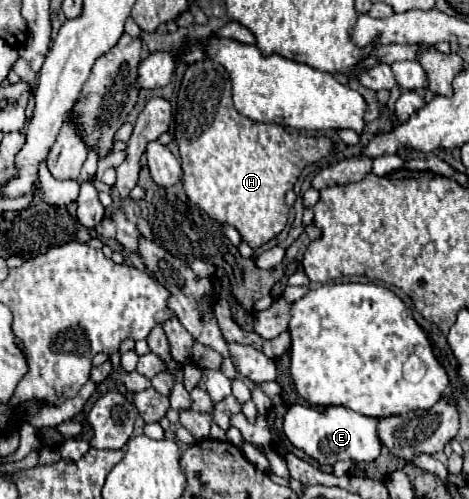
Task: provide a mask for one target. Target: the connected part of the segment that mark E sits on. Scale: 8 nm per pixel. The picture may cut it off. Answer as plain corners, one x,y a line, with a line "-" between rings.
293,405
285,415
283,431
297,449
303,449
319,465
335,465
341,459
351,459
355,463
369,463
375,461
381,453
379,419
353,413
351,409
345,407
319,409
311,405

